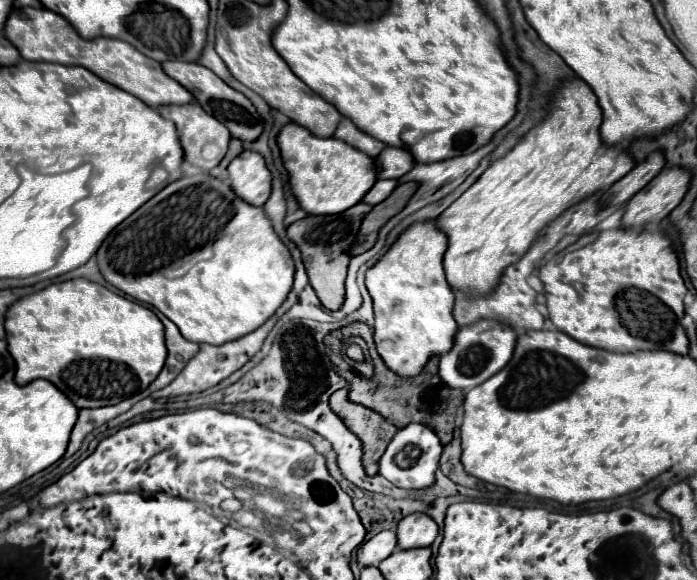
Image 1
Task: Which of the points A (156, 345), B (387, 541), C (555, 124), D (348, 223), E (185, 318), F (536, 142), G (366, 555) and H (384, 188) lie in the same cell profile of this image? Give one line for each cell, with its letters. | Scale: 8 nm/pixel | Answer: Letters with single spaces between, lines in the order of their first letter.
A
B G
C F
D
E
H

